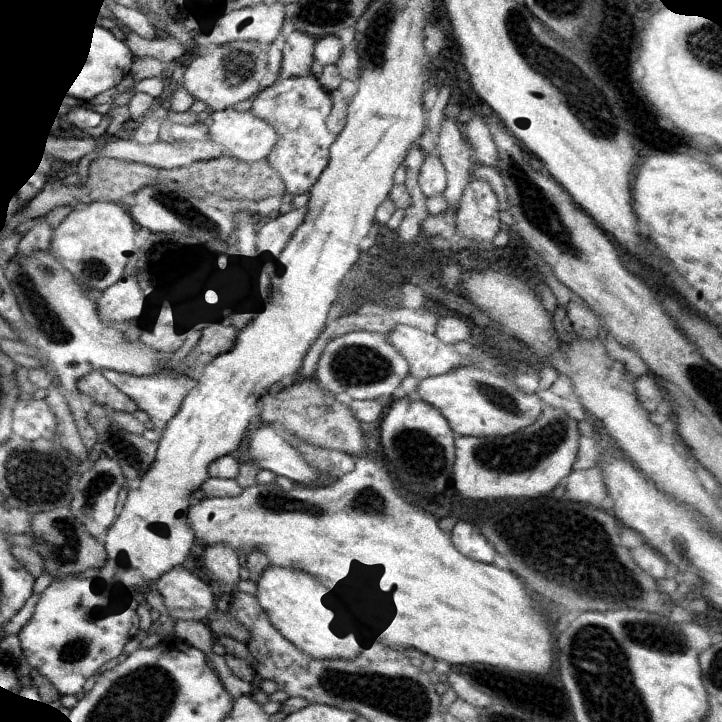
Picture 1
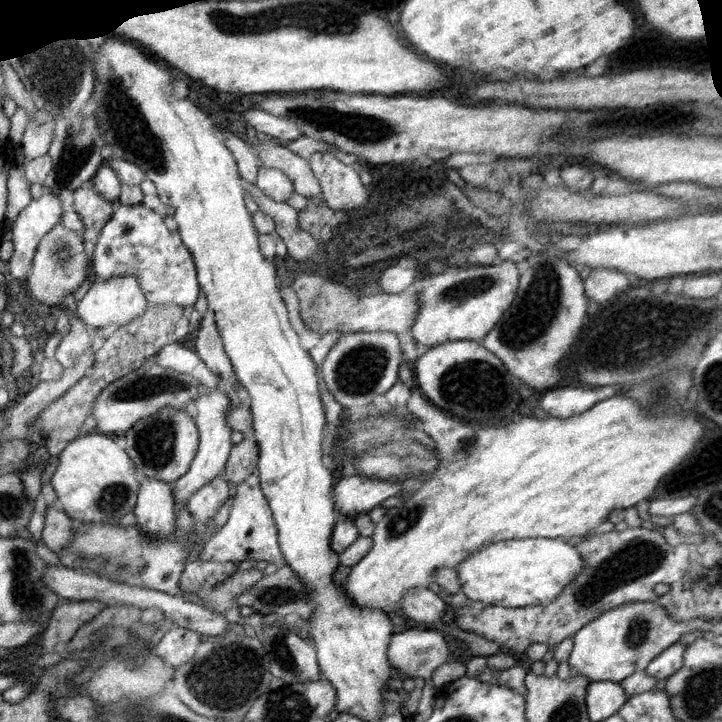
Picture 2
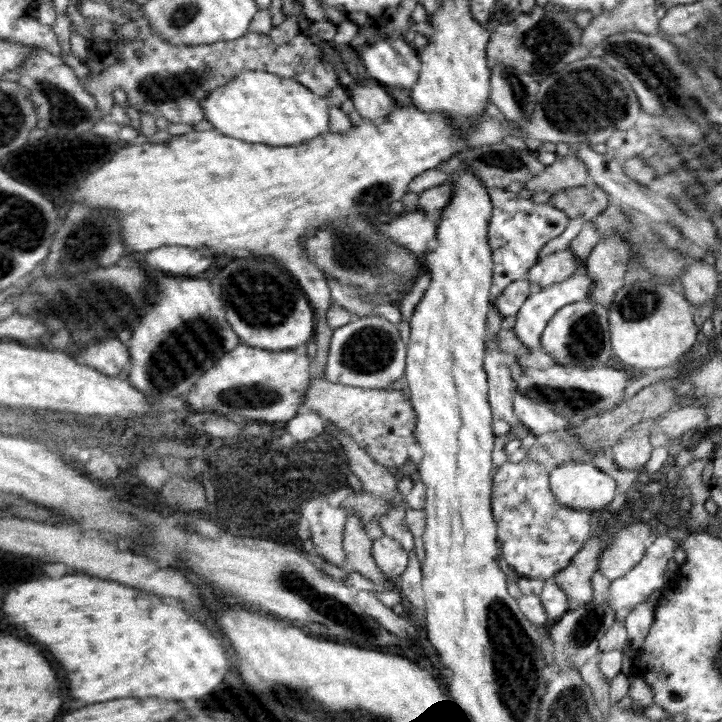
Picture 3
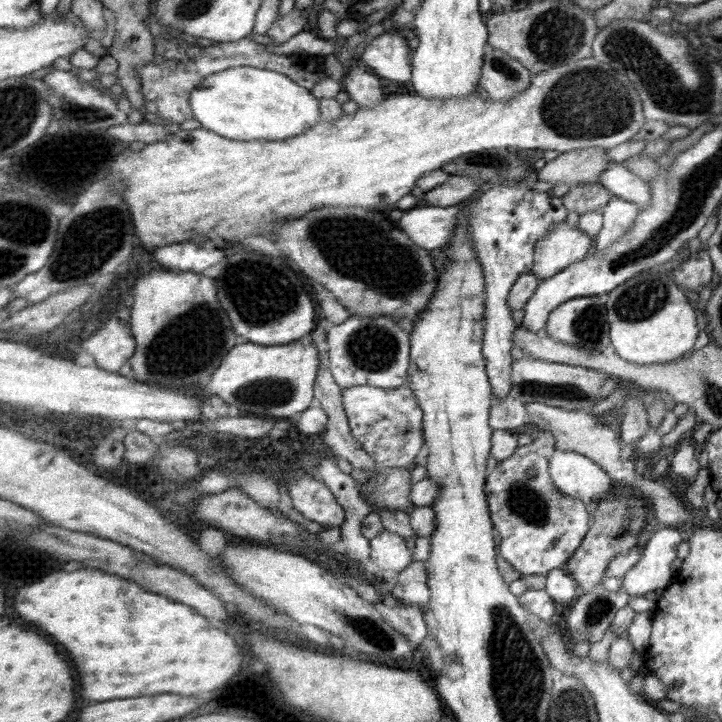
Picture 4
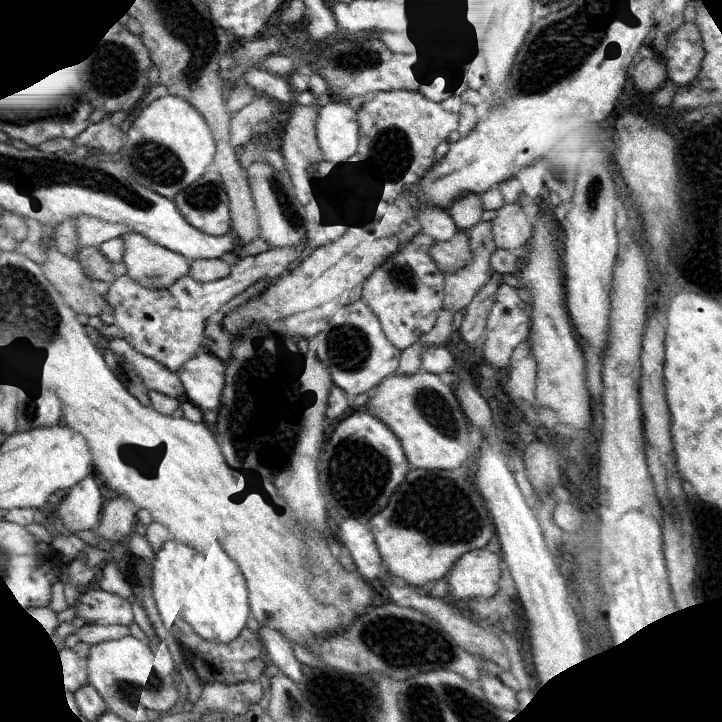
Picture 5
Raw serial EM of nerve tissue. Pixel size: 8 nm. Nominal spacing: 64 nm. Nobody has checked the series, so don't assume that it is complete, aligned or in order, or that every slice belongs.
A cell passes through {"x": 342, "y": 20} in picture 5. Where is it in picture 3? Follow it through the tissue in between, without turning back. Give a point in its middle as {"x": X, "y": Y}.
{"x": 628, "y": 593}

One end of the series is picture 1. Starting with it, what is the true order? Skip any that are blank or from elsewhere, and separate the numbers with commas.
1, 2, 3, 4, 5

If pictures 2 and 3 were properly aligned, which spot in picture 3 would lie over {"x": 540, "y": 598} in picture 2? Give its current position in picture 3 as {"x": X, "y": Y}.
{"x": 261, "y": 81}

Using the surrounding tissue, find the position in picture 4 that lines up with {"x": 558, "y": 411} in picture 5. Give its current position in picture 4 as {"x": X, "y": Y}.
{"x": 210, "y": 494}

